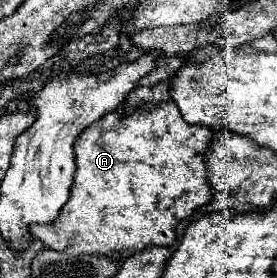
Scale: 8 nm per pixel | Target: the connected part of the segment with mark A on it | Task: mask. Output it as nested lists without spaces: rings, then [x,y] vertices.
[[[172,100],[168,102],[162,102],[154,104],[147,102],[137,107],[132,114],[124,114],[122,108],[114,110],[114,112],[108,112],[106,116],[102,116],[100,120],[96,120],[94,124],[90,124],[74,142],[74,150],[76,150],[76,174],[74,174],[74,184],[70,188],[70,198],[68,202],[64,204],[64,208],[60,210],[58,214],[58,220],[56,222],[50,222],[50,224],[30,224],[30,234],[40,240],[46,248],[52,248],[52,250],[60,250],[60,252],[70,252],[74,256],[78,254],[106,254],[110,258],[128,258],[132,256],[134,252],[140,252],[144,250],[146,246],[172,246],[174,238],[176,238],[176,226],[180,222],[184,222],[186,218],[192,218],[194,216],[194,210],[208,204],[212,200],[212,192],[208,188],[208,178],[206,178],[206,152],[208,152],[208,146],[210,146],[210,140],[212,140],[212,132],[204,126],[194,126],[194,124],[188,124],[184,122],[178,106]]]

